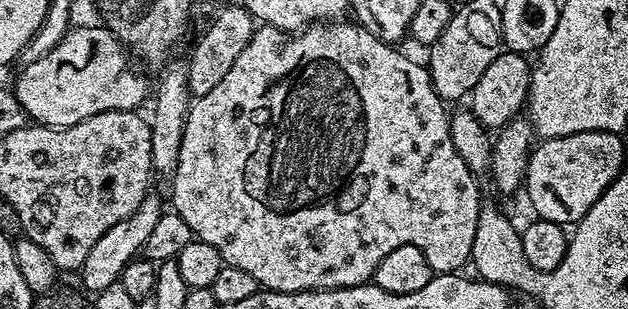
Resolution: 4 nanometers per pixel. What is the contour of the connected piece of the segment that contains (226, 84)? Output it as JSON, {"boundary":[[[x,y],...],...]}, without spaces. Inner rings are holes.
{"boundary":[[[321,21],[295,33],[267,25],[257,26],[250,37],[250,45],[242,49],[226,77],[222,77],[210,93],[199,96],[189,106],[178,165],[170,179],[171,210],[178,212],[182,221],[190,225],[197,240],[212,245],[227,266],[250,273],[250,277],[254,277],[254,281],[258,281],[266,291],[298,293],[357,287],[375,276],[378,265],[382,265],[382,257],[386,257],[386,253],[394,253],[398,245],[414,245],[422,249],[433,272],[459,272],[460,266],[472,258],[474,233],[480,224],[482,196],[476,184],[477,176],[468,168],[466,161],[462,161],[458,149],[454,149],[454,141],[450,137],[450,115],[444,112],[445,100],[434,89],[427,66],[423,62],[415,63],[410,56],[396,50],[400,49],[383,43],[377,35],[355,21]]]}

